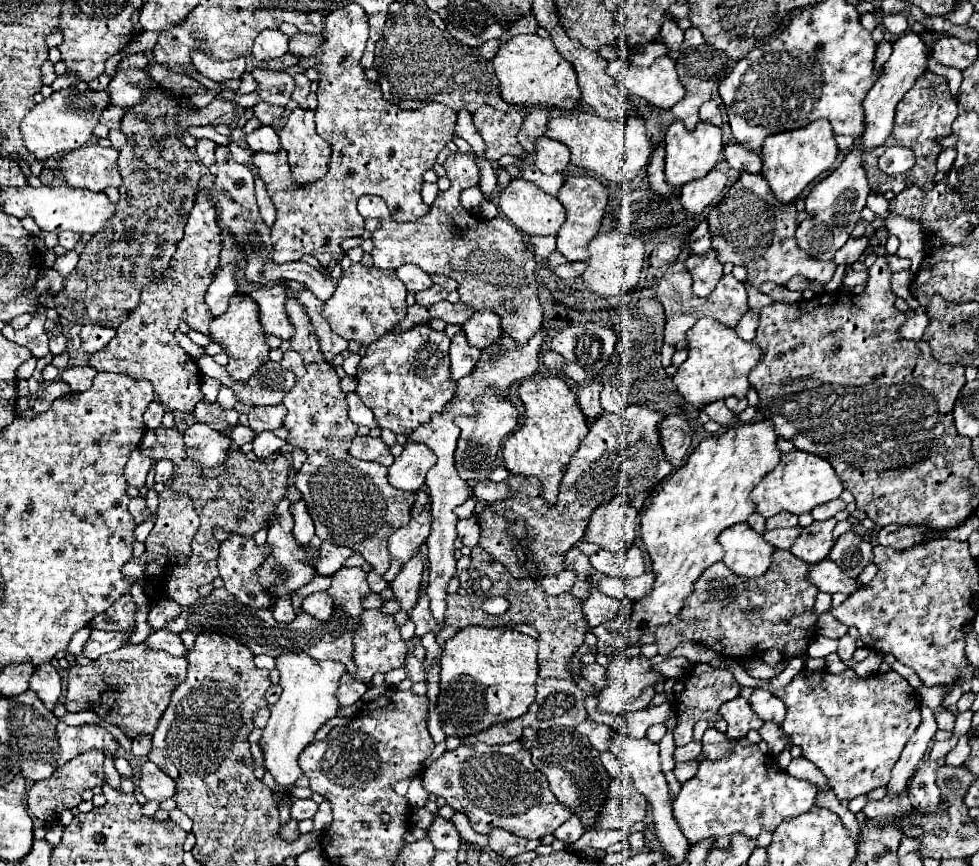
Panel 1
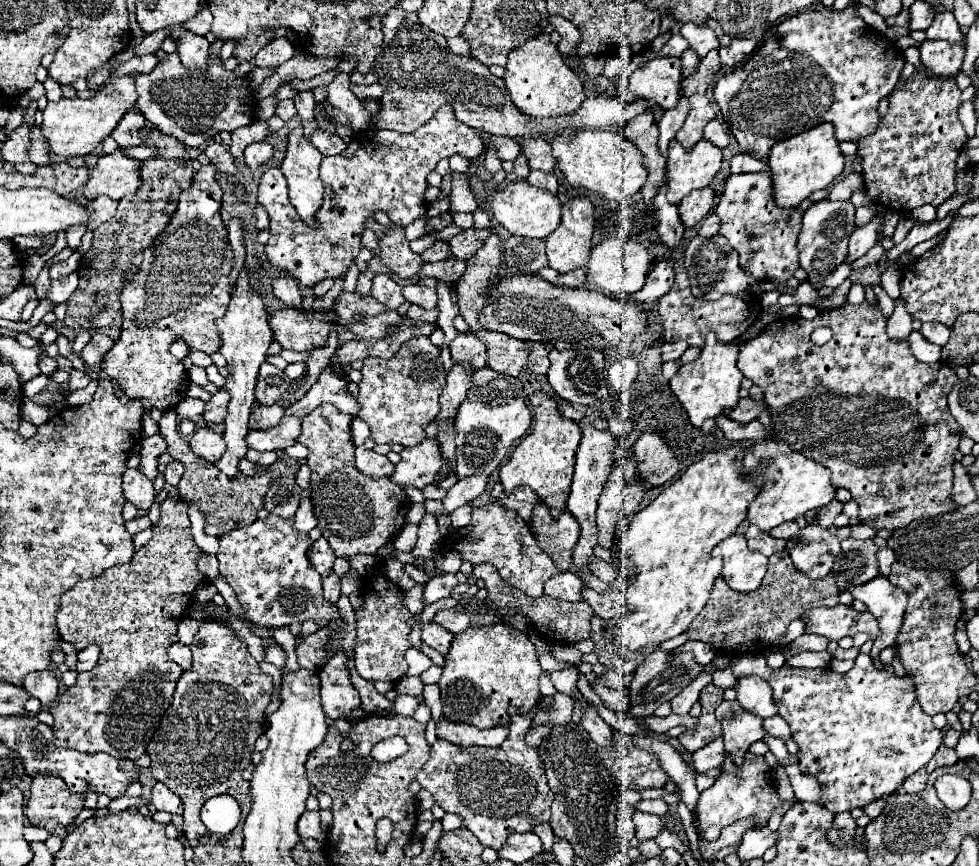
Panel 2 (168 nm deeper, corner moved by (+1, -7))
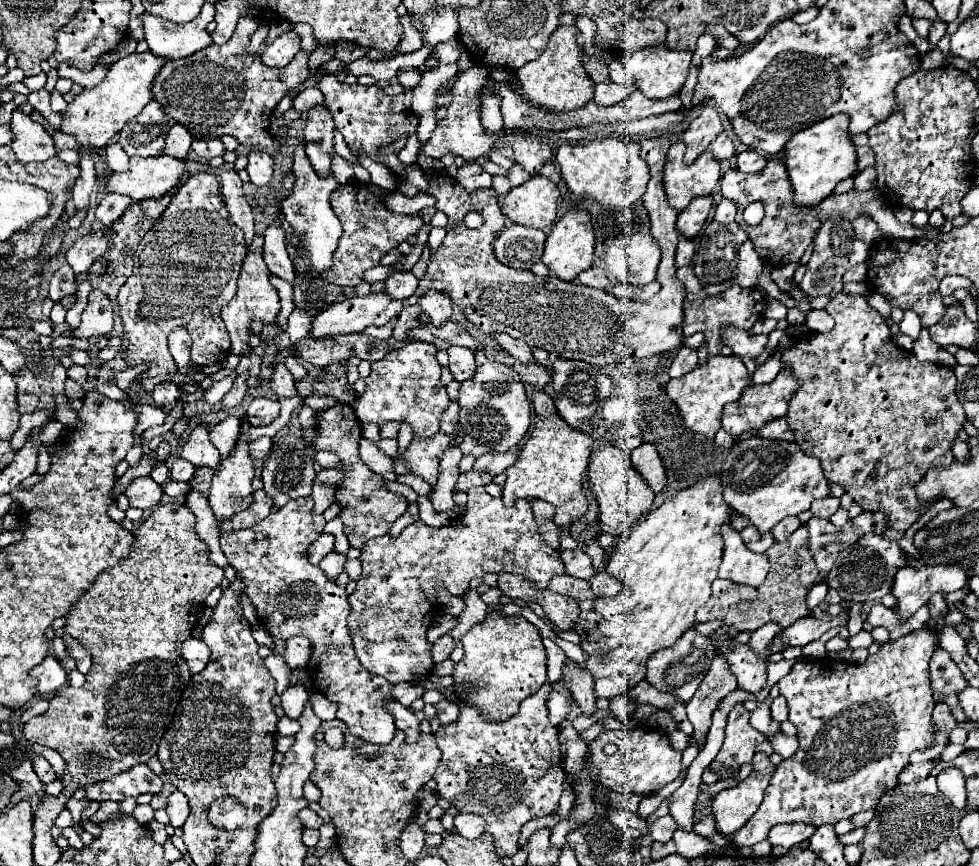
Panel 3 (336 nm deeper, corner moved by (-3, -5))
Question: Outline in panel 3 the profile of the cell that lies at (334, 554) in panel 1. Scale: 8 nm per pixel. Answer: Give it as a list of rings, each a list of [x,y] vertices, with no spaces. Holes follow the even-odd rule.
[[[325,532],[319,534],[319,538],[307,548],[309,562],[311,564],[319,564],[321,558],[333,550],[333,542],[335,542],[335,536],[333,534],[325,534]]]

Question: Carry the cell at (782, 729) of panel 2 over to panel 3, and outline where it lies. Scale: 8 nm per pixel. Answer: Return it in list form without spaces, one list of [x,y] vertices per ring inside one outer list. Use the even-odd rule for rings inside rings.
[[[777,696],[773,700],[773,704],[771,704],[771,716],[777,722],[785,722],[787,720],[787,702],[785,702],[783,696]]]

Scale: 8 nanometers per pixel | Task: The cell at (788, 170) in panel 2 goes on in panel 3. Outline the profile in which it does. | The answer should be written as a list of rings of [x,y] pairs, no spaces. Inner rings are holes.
[[[835,114],[819,124],[813,124],[807,130],[801,130],[787,142],[785,166],[795,190],[795,204],[817,206],[835,190],[835,186],[841,180],[857,174],[857,152],[851,142],[847,126],[849,126],[849,116]]]

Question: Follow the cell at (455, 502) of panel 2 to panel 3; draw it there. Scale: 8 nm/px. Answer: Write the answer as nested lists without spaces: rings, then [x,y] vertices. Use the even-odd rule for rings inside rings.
[[[493,452],[493,454],[483,454],[475,462],[475,470],[487,470],[491,474],[501,474],[505,472],[511,464],[515,464],[519,458],[519,452]]]

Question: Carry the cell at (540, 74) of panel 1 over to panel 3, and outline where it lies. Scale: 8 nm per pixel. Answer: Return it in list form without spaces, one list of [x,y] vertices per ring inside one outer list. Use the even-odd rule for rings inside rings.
[[[559,26],[555,34],[549,38],[545,52],[537,60],[529,62],[527,66],[521,66],[515,72],[527,100],[531,100],[535,106],[545,106],[553,112],[567,112],[581,108],[589,100],[593,100],[595,84],[583,68],[583,52],[577,44],[577,34],[577,26]]]

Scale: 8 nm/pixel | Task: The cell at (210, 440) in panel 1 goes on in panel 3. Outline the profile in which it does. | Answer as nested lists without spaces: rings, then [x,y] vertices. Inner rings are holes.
[[[229,416],[225,420],[221,420],[219,424],[215,424],[209,432],[213,446],[221,452],[227,454],[227,450],[235,448],[235,442],[239,438],[239,430],[241,430],[241,420],[235,416]]]

